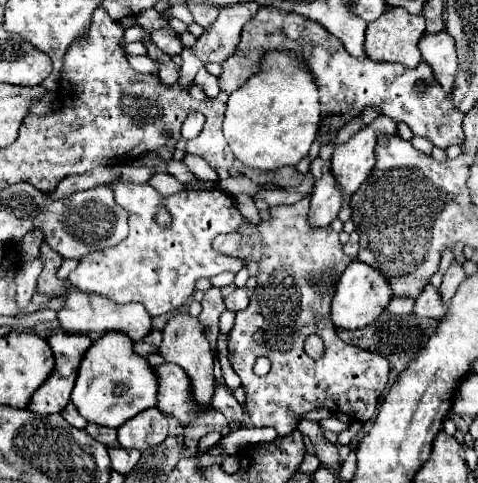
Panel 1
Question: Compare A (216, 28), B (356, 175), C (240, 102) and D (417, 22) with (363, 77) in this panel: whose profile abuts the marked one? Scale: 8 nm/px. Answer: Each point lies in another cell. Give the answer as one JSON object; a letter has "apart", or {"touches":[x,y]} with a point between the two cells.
{"A":{"touches":[240,35]},"B":{"touches":[389,117]},"C":{"touches":[304,67]},"D":{"touches":[392,61]}}

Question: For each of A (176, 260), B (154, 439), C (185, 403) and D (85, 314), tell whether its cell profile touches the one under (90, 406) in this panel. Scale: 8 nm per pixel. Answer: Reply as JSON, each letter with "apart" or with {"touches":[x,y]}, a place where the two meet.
{"A":"apart","B":{"touches":[135,415]},"C":{"touches":[157,384]},"D":{"touches":[119,332]}}

